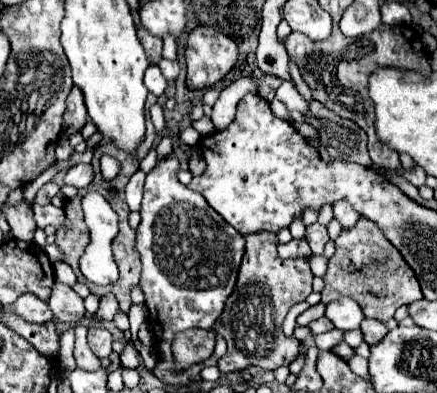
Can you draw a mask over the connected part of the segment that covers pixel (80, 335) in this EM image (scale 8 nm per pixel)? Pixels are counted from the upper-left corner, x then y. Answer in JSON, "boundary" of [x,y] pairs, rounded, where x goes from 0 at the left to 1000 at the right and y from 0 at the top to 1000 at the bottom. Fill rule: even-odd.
{"boundary":[[[190,827],[172,832],[172,898],[167,903],[181,939],[195,939],[195,944],[231,939],[231,919],[213,903],[213,893],[199,878],[199,832]]]}

